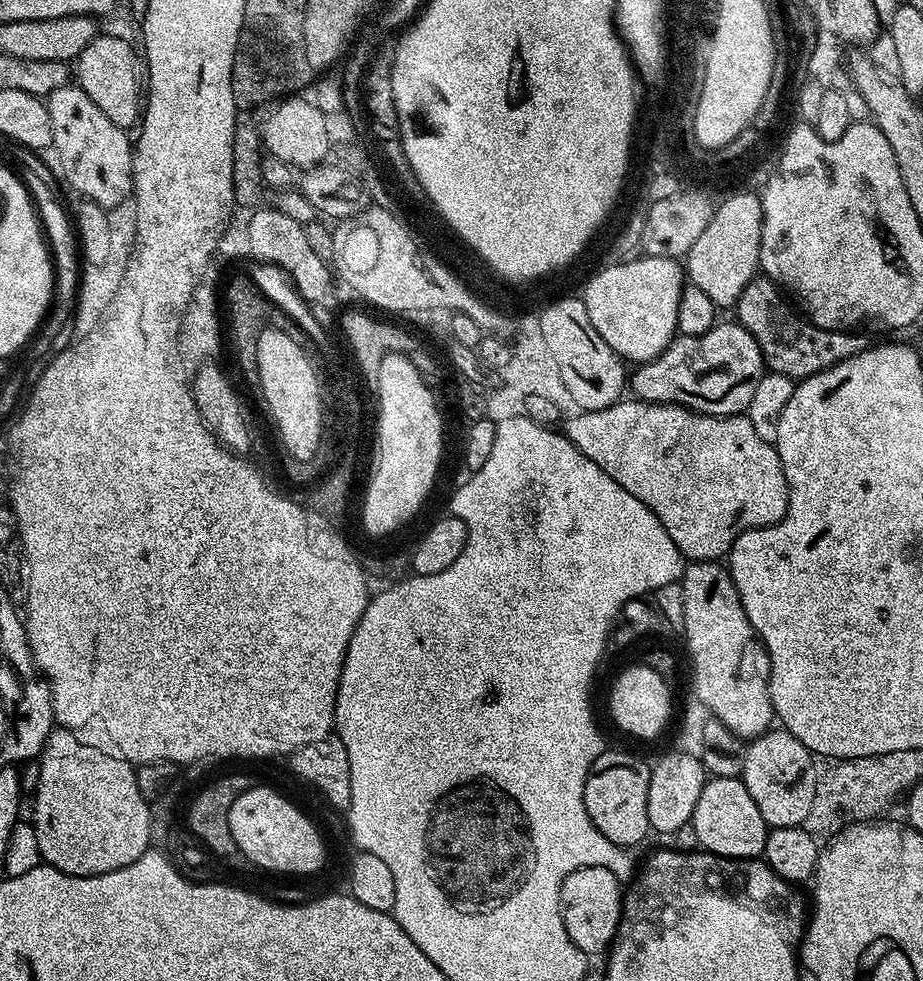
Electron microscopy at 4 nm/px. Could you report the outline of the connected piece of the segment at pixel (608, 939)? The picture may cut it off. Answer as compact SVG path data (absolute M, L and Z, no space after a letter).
M582 866L562 882L560 913L566 934L570 934L570 942L574 942L574 946L589 958L603 957L611 949L620 918L626 912L624 892L616 876L619 875L606 866Z

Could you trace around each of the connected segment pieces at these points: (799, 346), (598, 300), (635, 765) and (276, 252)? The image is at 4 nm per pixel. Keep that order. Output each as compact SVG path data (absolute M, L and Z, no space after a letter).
M757 274L744 287L734 305L735 319L758 342L760 353L769 373L789 376L792 382L805 380L816 372L834 366L839 360L850 358L858 351L855 335L852 332L835 332L819 328L809 322L799 311L792 312L791 303L783 304L781 289L777 288L767 276Z
M646 255L639 259L612 264L594 273L582 293L594 330L628 362L652 360L672 343L677 335L678 298L682 298L686 286L685 273L675 259Z
M605 750L590 766L586 786L584 787L584 801L586 814L598 826L610 842L628 850L631 844L640 844L650 836L648 815L646 814L646 794L650 794L650 774L652 773L649 761L639 760L628 752L611 752Z
M261 206L255 209L250 224L252 247L256 251L253 261L273 264L282 269L292 280L296 293L308 301L309 305L316 306L319 300L327 298L328 291L332 288L334 272L329 261L318 257L316 251L313 251L309 239L306 238L305 225L294 222L294 218L282 214L274 206Z

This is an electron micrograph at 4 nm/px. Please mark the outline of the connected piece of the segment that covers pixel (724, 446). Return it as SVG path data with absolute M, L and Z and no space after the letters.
M617 402L609 408L594 410L593 412L577 411L575 413L577 416L572 416L569 420L567 417L563 421L562 431L564 437L579 452L586 454L586 458L590 458L590 462L594 462L594 466L598 466L606 474L610 474L610 478L614 478L614 482L618 482L618 486L622 486L630 494L634 494L634 498L638 498L638 502L645 504L656 515L658 522L662 522L666 534L670 534L674 546L678 546L678 550L685 561L719 561L721 558L727 557L728 553L732 551L733 542L744 532L749 532L751 528L769 528L784 517L788 509L788 483L786 482L786 474L782 470L782 462L776 453L776 445L771 439L764 440L763 434L747 420L749 418L747 415L707 416L701 412L694 412L691 408L681 408L678 404L657 404L655 407L648 406L643 410L645 412L641 414L640 421L629 432L628 408L624 405L624 402Z

